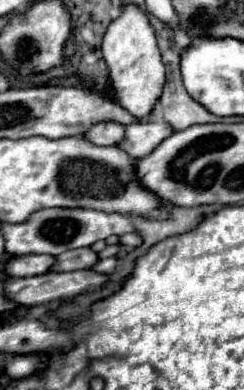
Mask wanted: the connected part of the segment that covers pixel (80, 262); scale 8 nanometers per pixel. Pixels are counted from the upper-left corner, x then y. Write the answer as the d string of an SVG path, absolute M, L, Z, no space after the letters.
M89 247L71 249L71 251L55 257L55 265L51 265L51 271L57 271L57 273L79 271L79 269L89 269L95 263L97 263L97 253L93 253Z

